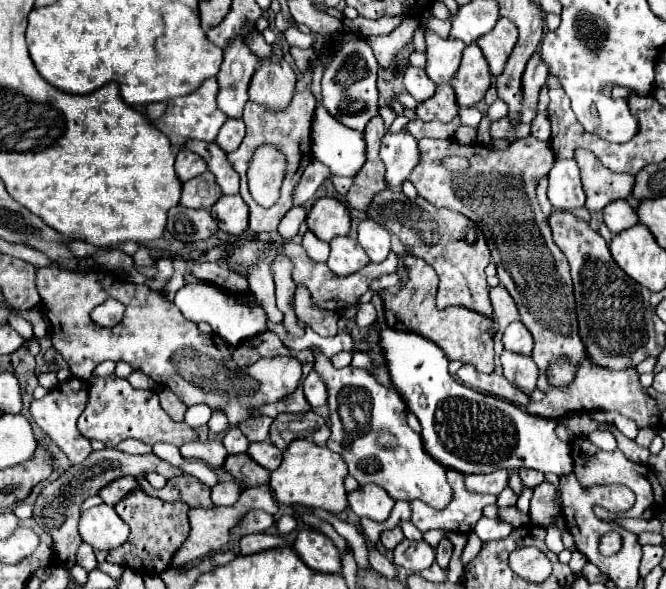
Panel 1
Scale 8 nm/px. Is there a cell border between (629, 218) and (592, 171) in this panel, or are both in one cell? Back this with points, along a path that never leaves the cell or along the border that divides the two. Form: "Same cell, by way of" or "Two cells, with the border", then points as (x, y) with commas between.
Two cells, with the border (602, 212), (602, 210), (609, 203), (612, 203), (613, 201), (618, 201), (619, 199), (626, 200)

